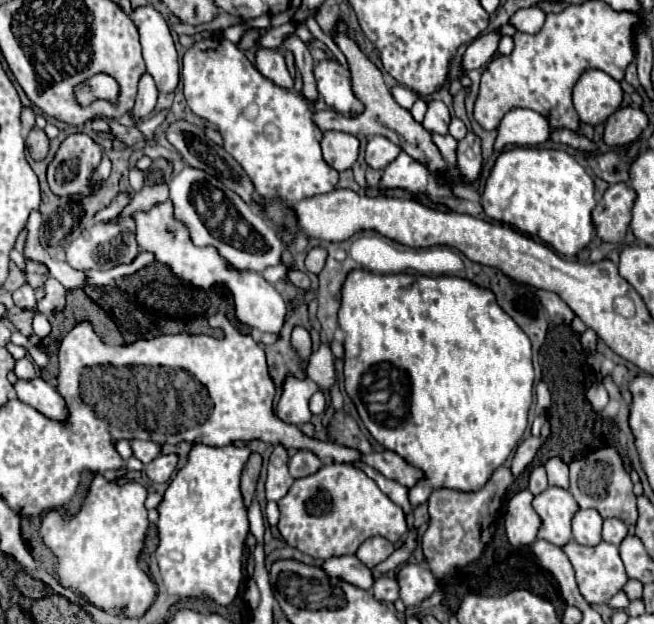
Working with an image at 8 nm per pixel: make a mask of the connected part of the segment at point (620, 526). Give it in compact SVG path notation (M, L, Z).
M604 519L602 525L602 539L612 543L612 545L620 545L620 541L628 535L628 527L620 521L620 519Z

